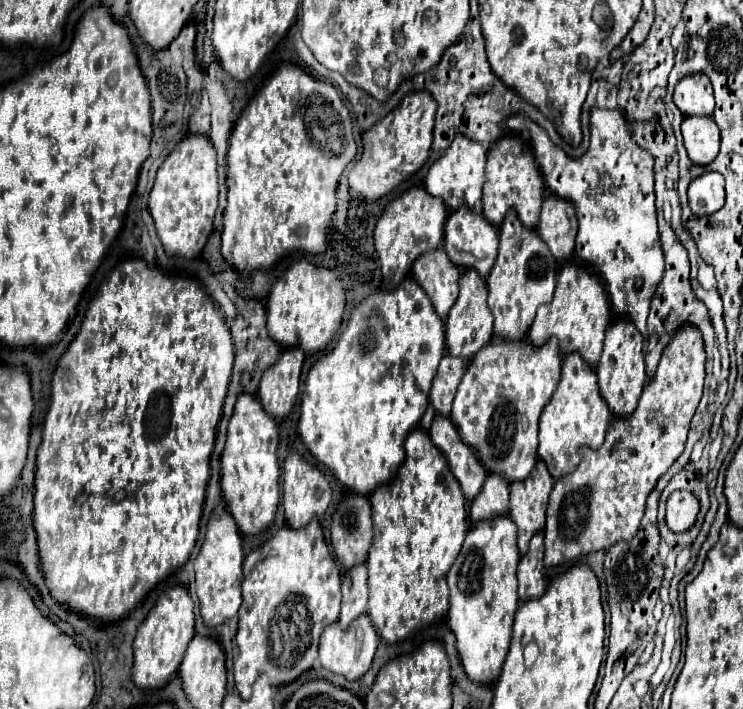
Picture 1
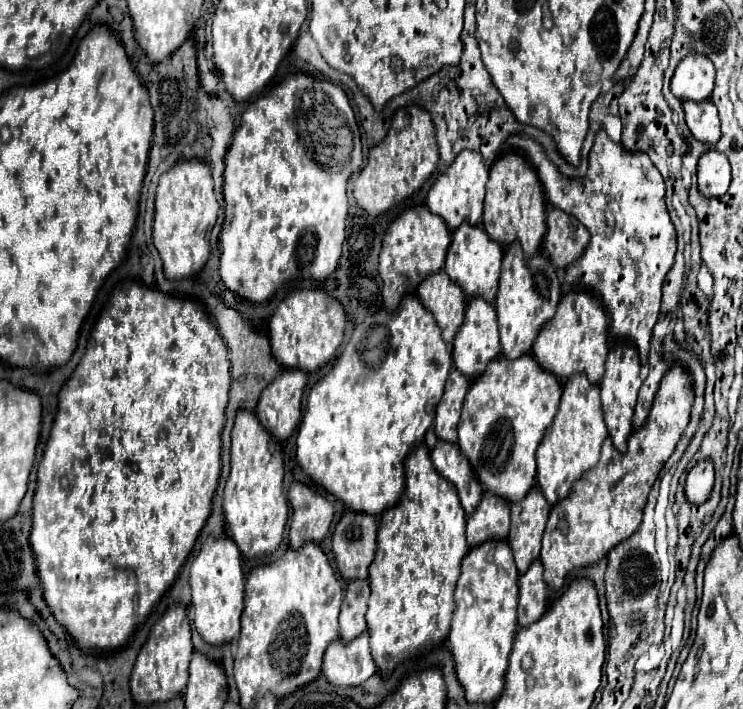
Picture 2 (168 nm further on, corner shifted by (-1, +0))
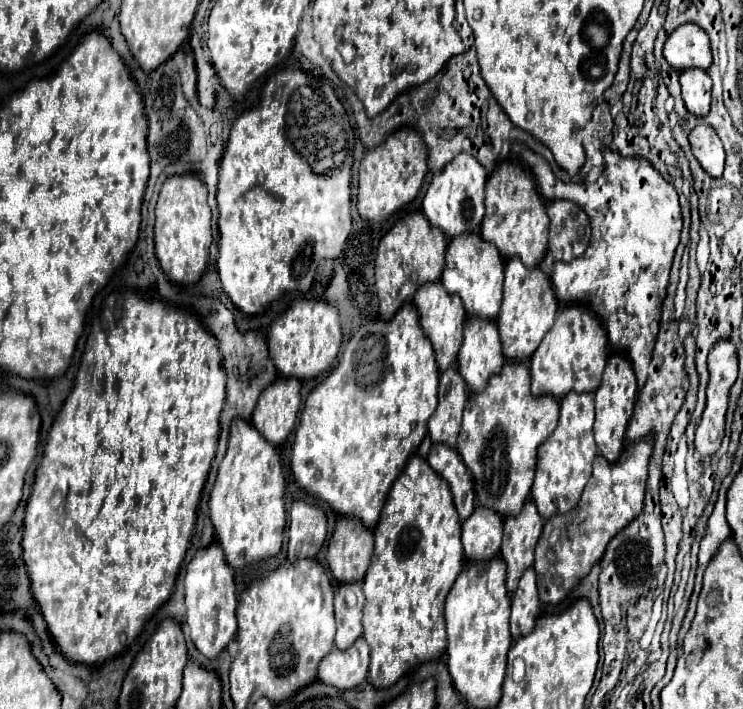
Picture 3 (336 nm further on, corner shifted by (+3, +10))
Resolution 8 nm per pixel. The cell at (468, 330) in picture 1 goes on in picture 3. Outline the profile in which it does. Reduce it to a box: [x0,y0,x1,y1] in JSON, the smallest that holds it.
[458,318,506,392]

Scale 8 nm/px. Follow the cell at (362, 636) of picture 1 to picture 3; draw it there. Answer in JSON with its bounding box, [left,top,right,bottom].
[318,638,370,690]

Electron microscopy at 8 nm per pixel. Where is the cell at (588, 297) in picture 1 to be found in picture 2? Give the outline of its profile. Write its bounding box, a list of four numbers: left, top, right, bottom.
[532,290,608,382]

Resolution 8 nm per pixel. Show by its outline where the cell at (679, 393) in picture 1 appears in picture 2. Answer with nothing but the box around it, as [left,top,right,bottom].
[540,362,692,588]

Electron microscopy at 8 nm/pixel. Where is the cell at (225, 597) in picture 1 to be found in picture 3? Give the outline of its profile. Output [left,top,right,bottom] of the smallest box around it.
[186,544,236,658]

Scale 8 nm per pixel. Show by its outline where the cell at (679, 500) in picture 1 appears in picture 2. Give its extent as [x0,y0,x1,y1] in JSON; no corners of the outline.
[686,462,714,506]

